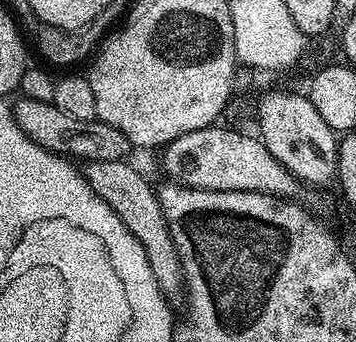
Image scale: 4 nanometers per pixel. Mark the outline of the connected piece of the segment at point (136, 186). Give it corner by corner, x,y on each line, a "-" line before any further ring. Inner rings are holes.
129,160
125,161
88,161
81,166
80,172
86,178
86,182
120,215
120,223
128,227
132,235
144,247
148,267
152,267
152,275
160,287
160,291
166,300
171,303
177,303
183,300
186,275
182,270
180,255
176,251
176,243
172,239
172,231
164,219
162,204
158,201
158,195
155,186
150,186
146,182
146,177
138,169
130,166

